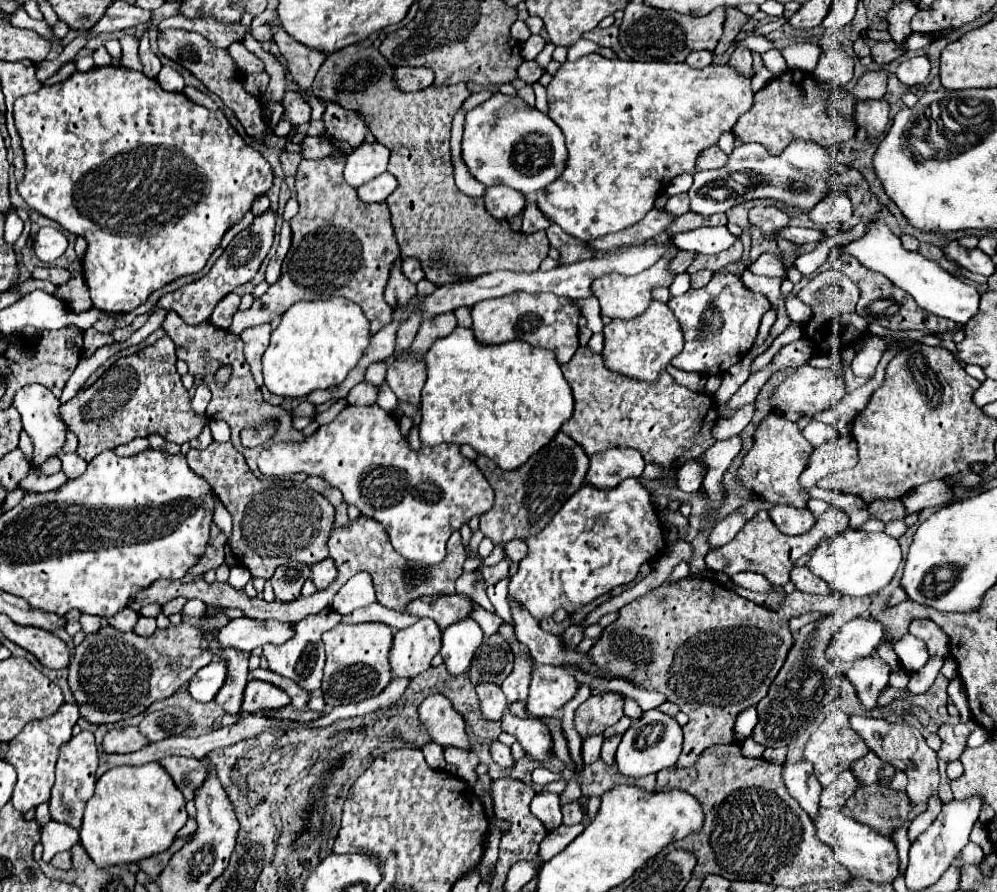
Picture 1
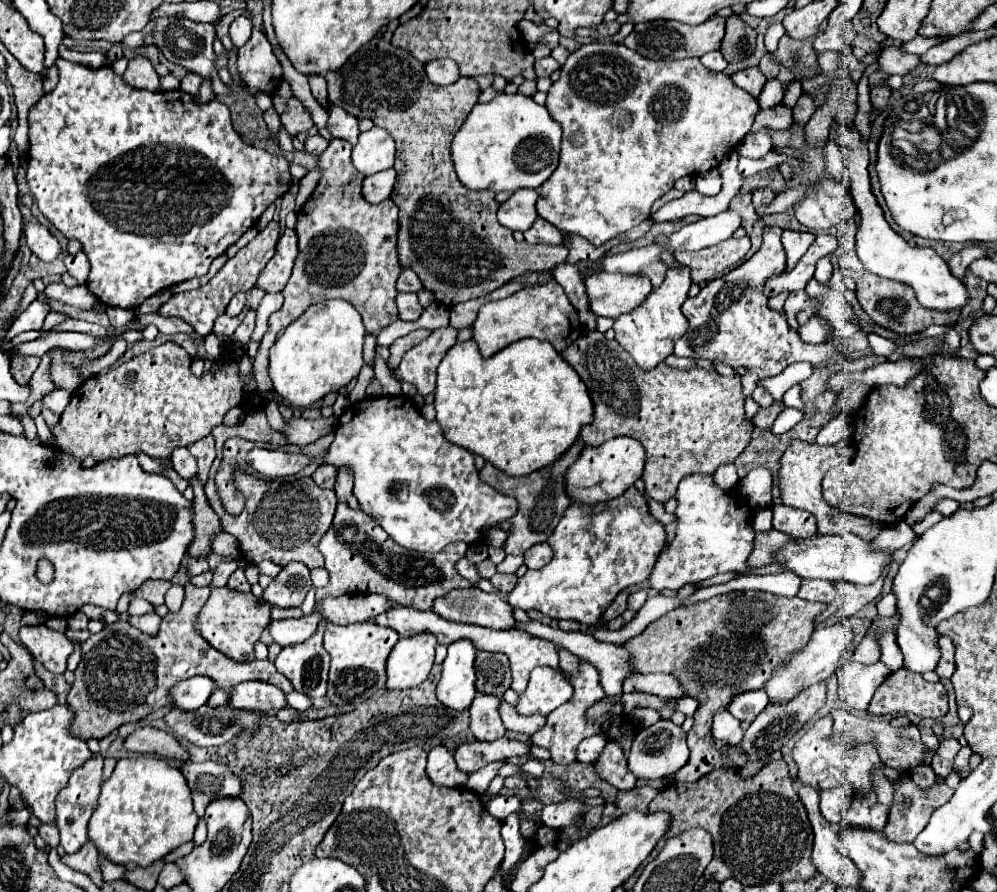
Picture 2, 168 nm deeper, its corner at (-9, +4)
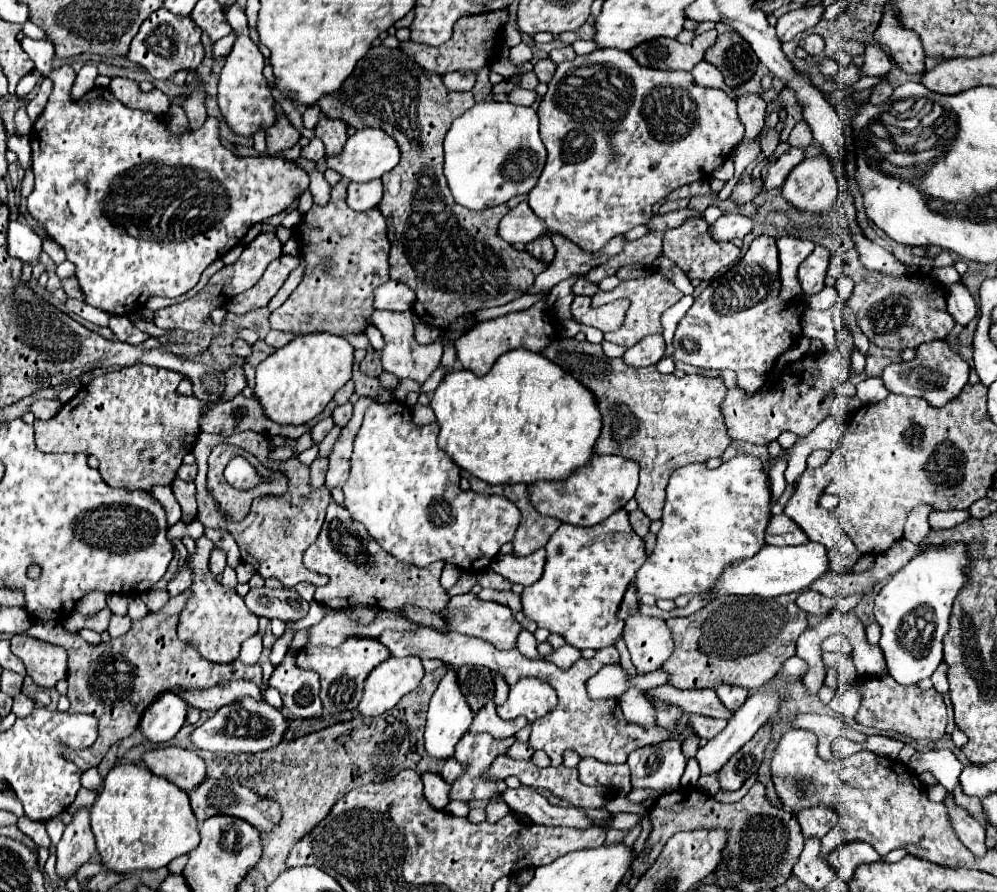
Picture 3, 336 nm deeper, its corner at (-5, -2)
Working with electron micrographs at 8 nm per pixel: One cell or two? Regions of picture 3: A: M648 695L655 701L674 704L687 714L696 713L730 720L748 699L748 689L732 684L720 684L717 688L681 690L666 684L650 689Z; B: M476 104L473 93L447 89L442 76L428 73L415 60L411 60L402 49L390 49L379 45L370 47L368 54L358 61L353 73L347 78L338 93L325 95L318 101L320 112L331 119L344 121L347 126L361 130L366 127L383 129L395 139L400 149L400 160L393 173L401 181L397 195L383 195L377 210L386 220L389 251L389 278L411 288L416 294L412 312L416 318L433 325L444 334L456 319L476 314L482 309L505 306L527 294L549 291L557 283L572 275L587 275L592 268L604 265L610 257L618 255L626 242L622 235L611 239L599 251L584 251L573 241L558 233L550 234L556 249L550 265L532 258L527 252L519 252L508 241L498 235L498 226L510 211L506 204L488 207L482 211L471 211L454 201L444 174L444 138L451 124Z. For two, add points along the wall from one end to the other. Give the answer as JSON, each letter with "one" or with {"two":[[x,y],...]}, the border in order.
{"A":{"two":[[716,688],[716,696],[733,713]]},"B":{"two":[[547,265],[534,279],[528,293]]}}

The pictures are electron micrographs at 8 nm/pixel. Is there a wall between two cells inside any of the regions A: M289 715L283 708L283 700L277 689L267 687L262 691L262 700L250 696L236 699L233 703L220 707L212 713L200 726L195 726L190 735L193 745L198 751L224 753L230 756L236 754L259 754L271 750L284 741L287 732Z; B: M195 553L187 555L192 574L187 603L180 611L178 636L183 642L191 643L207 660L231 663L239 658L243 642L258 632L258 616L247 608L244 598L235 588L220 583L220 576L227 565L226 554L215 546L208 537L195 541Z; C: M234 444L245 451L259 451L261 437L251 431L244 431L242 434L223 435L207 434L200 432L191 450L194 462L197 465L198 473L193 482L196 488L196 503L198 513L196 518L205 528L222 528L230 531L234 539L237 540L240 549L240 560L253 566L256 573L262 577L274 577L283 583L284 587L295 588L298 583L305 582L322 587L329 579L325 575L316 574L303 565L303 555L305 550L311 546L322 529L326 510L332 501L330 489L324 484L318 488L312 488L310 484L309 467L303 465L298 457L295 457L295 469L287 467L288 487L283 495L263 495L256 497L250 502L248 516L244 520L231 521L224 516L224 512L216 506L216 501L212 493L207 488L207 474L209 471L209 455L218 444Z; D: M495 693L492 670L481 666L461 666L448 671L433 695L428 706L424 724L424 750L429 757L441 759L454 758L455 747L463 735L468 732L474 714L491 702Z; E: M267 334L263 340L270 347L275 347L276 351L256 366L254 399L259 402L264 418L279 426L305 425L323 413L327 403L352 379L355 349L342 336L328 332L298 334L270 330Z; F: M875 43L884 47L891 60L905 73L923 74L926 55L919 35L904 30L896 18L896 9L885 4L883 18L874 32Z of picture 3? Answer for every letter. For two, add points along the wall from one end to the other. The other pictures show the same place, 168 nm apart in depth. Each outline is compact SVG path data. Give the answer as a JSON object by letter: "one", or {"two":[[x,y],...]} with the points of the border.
{"A":{"two":[[261,700],[272,705],[283,711]]},"B":{"two":[[215,546],[209,555],[209,570],[215,576]]},"C":"one","D":{"two":[[456,668],[455,678],[459,690],[474,713]]},"E":{"two":[[303,335],[293,338],[276,349]]},"F":"one"}

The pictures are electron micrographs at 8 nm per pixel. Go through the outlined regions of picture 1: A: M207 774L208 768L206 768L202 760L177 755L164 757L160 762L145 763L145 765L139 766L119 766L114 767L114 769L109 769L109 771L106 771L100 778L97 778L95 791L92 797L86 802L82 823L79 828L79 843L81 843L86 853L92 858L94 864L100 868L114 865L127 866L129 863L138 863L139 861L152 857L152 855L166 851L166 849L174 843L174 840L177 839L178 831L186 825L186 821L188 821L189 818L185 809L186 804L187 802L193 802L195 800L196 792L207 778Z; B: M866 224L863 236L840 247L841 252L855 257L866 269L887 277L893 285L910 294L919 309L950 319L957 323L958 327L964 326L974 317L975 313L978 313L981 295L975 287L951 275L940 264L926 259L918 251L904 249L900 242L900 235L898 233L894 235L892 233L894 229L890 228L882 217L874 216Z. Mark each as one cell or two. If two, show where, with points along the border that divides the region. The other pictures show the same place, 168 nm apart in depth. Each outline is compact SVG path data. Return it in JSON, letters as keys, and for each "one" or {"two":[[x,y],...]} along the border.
{"A":{"two":[[159,762],[173,782],[187,801]]},"B":"one"}

